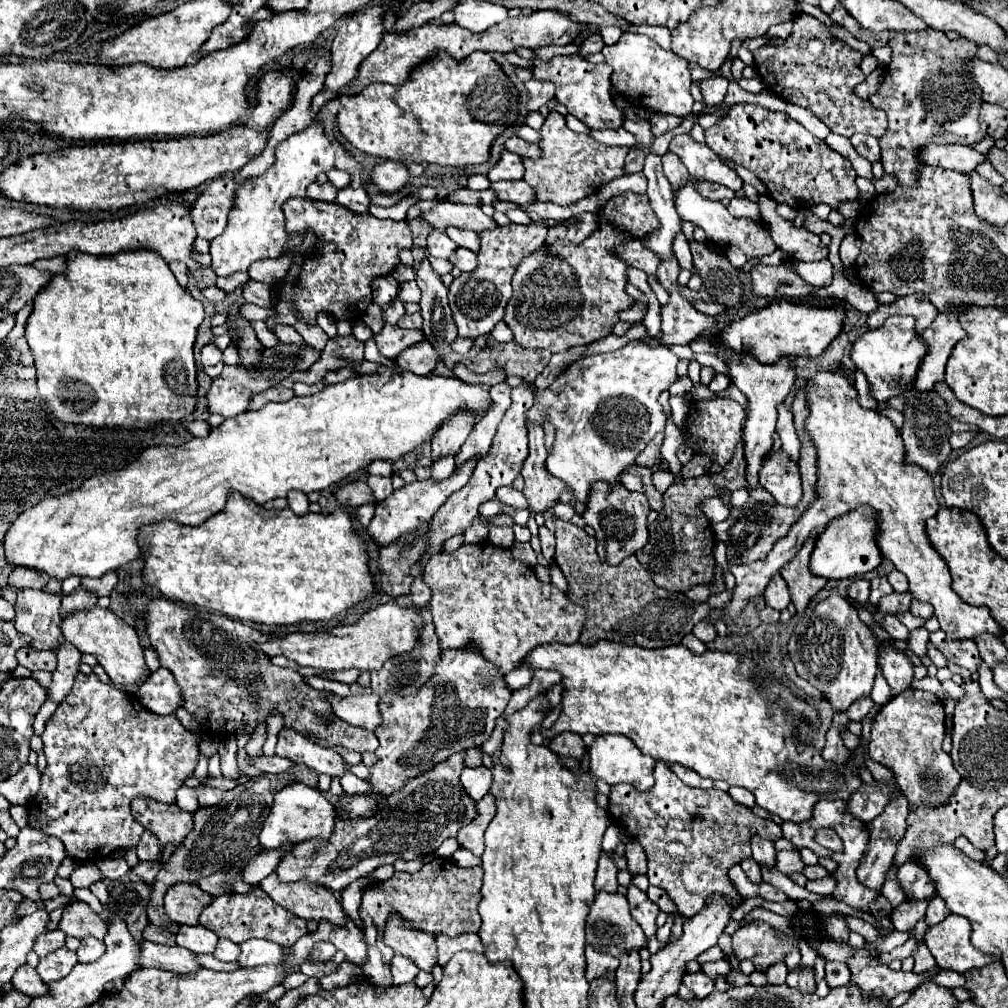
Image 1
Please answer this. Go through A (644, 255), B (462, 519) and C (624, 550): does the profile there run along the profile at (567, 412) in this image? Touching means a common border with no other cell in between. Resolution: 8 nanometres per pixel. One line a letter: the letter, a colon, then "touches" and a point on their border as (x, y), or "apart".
A: apart
B: touches (529, 410)
C: touches (595, 482)

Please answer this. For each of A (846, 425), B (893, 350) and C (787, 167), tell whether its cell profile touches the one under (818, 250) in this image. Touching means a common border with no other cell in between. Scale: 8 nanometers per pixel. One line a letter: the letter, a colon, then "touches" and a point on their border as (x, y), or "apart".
A: apart
B: apart
C: touches (772, 198)

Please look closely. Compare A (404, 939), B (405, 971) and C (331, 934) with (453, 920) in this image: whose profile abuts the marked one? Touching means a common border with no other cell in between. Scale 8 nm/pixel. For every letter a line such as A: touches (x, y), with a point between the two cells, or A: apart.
A: touches (385, 926)
B: touches (390, 969)
C: touches (366, 948)

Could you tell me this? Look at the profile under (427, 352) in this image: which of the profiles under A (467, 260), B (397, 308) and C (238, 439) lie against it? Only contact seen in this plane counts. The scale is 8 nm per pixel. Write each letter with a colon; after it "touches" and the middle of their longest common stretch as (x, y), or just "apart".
A: apart
B: apart
C: touches (413, 372)

